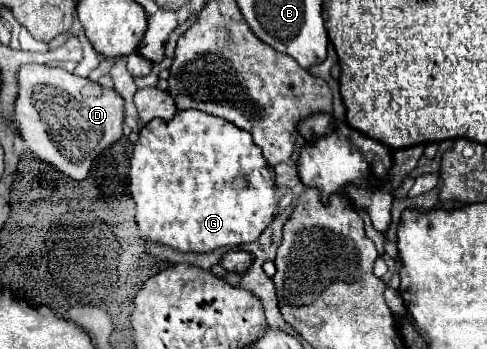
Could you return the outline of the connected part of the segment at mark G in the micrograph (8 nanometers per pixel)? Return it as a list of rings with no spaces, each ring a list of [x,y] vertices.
[[[183,110],[183,112],[177,112],[175,118],[171,120],[151,120],[149,124],[145,124],[139,132],[139,140],[135,142],[135,150],[133,150],[133,158],[131,158],[131,170],[129,170],[129,176],[131,176],[131,194],[135,198],[135,204],[137,204],[137,214],[135,214],[135,220],[137,220],[137,226],[143,234],[143,238],[151,240],[151,242],[157,242],[157,244],[163,244],[163,246],[171,246],[171,248],[177,248],[181,252],[213,252],[217,248],[235,248],[239,244],[247,244],[247,242],[255,242],[259,238],[259,234],[273,222],[275,218],[275,210],[279,206],[279,200],[277,200],[277,186],[275,186],[275,172],[273,168],[265,162],[263,158],[263,150],[253,142],[253,136],[241,128],[237,128],[235,124],[219,118],[219,116],[211,116],[211,114],[203,114],[199,110]]]

